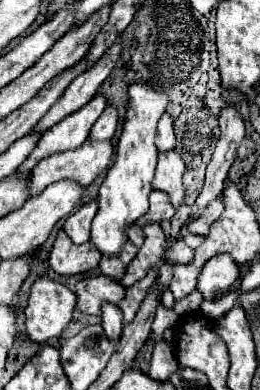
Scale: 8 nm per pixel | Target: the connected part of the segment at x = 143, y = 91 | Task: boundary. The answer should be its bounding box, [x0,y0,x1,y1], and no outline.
[91,84,175,256]

